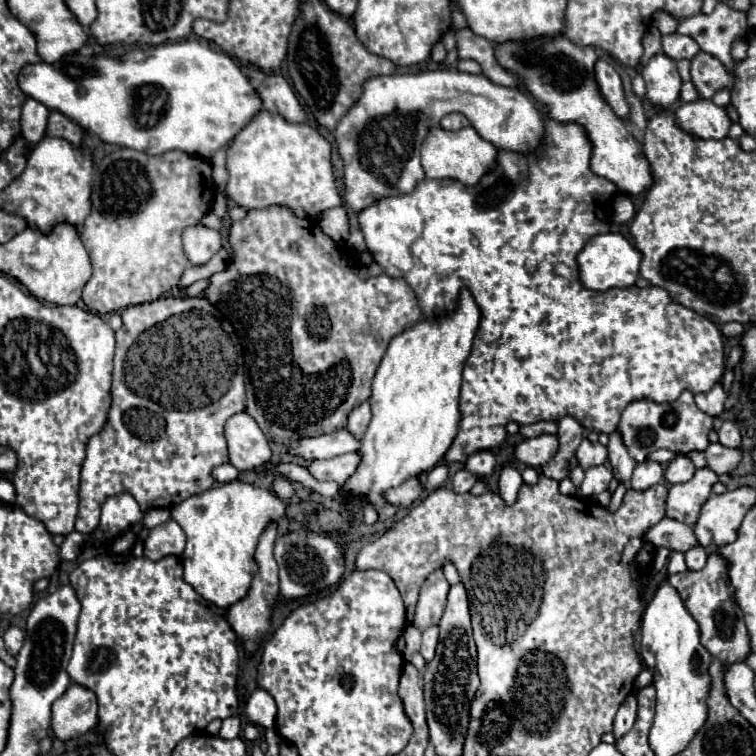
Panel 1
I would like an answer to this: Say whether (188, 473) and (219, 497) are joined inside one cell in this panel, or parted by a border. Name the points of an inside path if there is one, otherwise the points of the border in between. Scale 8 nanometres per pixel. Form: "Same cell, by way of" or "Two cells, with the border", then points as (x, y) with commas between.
Two cells, with the border (170, 509), (186, 501), (189, 497), (203, 493), (203, 491), (207, 491), (207, 489), (217, 485)

